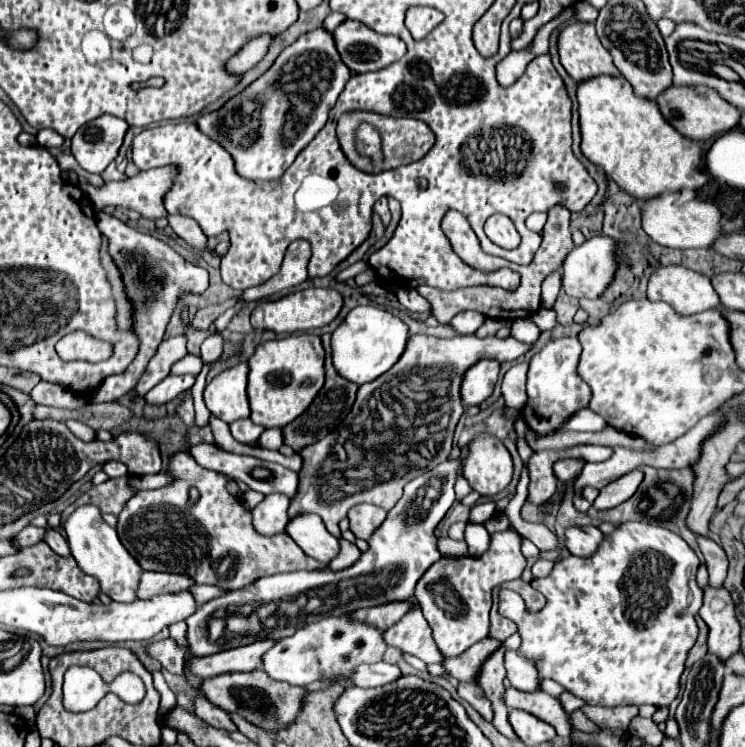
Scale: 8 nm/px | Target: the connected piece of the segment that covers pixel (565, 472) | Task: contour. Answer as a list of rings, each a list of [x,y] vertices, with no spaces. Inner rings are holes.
[[[569,459],[569,461],[557,461],[555,473],[565,483],[565,481],[573,481],[581,469],[583,469],[583,463],[579,463],[577,459]]]

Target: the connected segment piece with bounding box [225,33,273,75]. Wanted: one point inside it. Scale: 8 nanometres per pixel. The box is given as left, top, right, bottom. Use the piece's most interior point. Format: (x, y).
(249, 55)

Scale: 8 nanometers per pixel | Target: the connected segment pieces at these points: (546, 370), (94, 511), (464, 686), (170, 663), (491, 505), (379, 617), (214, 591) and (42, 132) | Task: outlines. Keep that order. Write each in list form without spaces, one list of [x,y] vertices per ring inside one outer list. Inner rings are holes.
[[[577,337],[555,339],[533,355],[527,379],[529,399],[521,409],[521,415],[529,425],[529,429],[535,431],[537,435],[553,435],[557,429],[565,425],[565,421],[571,415],[575,415],[575,411],[589,407],[591,387],[577,373],[579,357],[581,357],[581,343]]]
[[[81,505],[81,507],[77,507],[65,519],[63,529],[65,529],[65,537],[67,537],[67,543],[69,543],[71,555],[75,557],[77,565],[85,573],[91,573],[93,577],[97,577],[101,592],[109,595],[113,601],[119,601],[119,603],[135,601],[137,585],[139,585],[139,577],[141,577],[143,569],[121,547],[117,531],[103,521],[99,507],[95,507],[95,505]]]
[[[459,683],[457,687],[459,691],[459,697],[465,699],[485,721],[493,721],[493,707],[491,707],[491,701],[485,697],[483,689],[475,683]]]
[[[171,637],[149,643],[145,647],[145,653],[153,659],[157,659],[167,671],[171,673],[184,673],[185,649],[178,646]]]
[[[489,501],[489,503],[479,503],[475,507],[471,507],[471,513],[469,513],[469,523],[485,523],[493,517],[495,513],[495,501]]]
[[[401,601],[397,605],[381,605],[377,609],[359,609],[351,615],[353,621],[363,621],[377,629],[389,629],[395,621],[399,621],[411,609],[409,601]]]
[[[193,583],[193,585],[189,587],[189,593],[193,593],[193,599],[195,599],[199,605],[203,605],[203,603],[219,597],[219,595],[221,595],[221,589],[217,589],[215,585],[197,585],[197,583]]]
[[[40,129],[35,139],[39,145],[43,145],[47,149],[60,147],[65,141],[65,138],[53,129]]]

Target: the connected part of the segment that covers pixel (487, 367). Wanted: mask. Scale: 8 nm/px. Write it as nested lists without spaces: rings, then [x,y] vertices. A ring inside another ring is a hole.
[[[479,361],[465,373],[465,381],[461,387],[465,405],[479,405],[483,403],[495,387],[495,381],[499,377],[499,363],[497,361]]]

